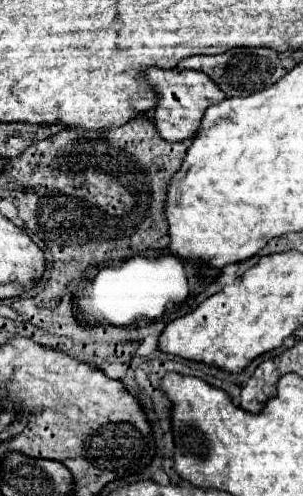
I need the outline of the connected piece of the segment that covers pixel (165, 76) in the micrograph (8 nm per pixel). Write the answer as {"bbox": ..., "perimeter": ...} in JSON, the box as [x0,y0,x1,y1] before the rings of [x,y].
{"bbox":[142,68,226,142],"perimeter":[[[146,68],[142,70],[142,76],[152,84],[154,92],[158,94],[156,106],[146,114],[154,122],[156,132],[166,142],[182,142],[186,138],[192,138],[204,116],[204,110],[226,98],[226,94],[202,72],[194,72],[194,70],[176,72],[176,70],[162,70],[162,68]]]}

